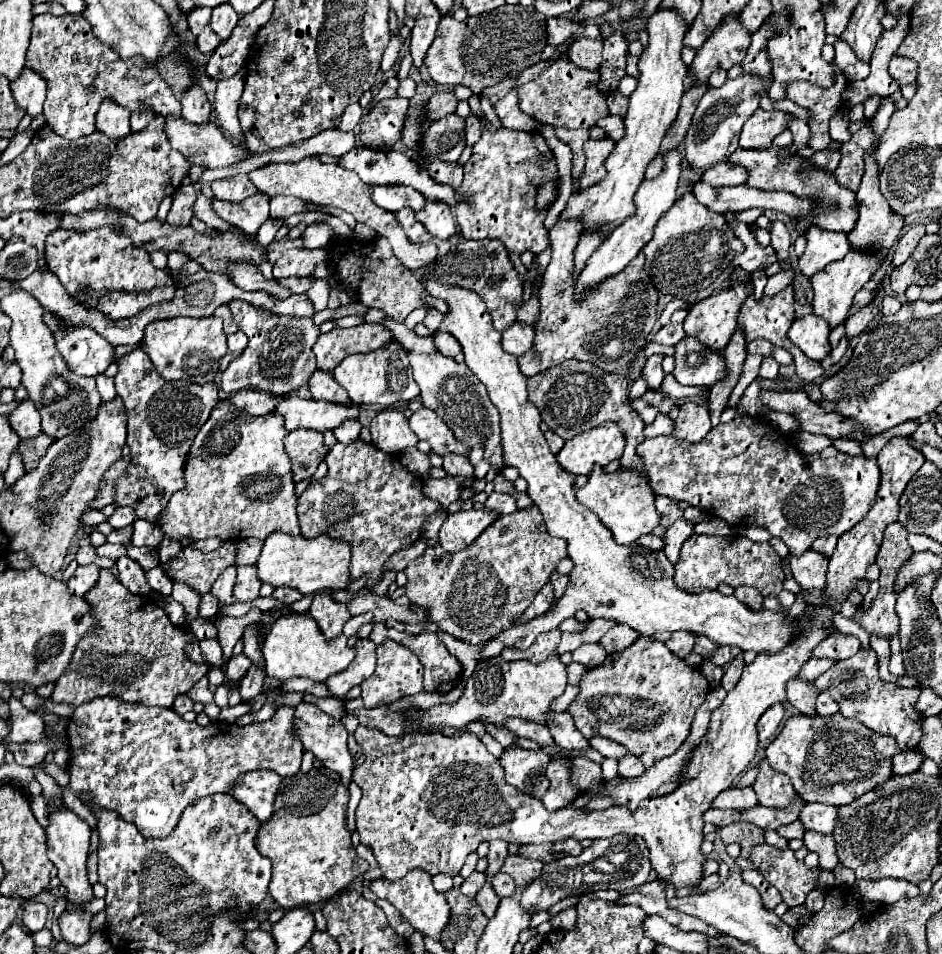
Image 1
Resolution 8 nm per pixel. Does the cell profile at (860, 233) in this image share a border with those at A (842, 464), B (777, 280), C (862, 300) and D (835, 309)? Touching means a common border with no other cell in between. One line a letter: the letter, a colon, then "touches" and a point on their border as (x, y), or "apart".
A: apart
B: apart
C: apart
D: touches (867, 249)

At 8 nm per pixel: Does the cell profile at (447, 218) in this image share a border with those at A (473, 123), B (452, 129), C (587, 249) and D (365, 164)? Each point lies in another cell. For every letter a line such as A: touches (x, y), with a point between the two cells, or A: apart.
A: apart
B: apart
C: apart
D: touches (442, 203)

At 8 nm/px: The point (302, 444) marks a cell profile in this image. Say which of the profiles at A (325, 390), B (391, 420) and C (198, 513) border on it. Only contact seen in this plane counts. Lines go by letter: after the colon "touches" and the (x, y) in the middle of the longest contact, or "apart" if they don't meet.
A: apart
B: apart
C: touches (289, 457)

